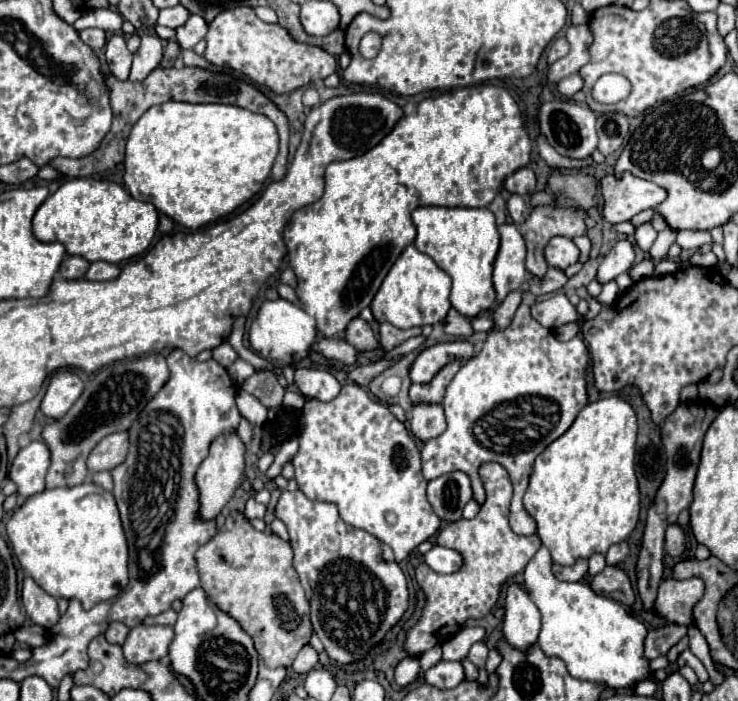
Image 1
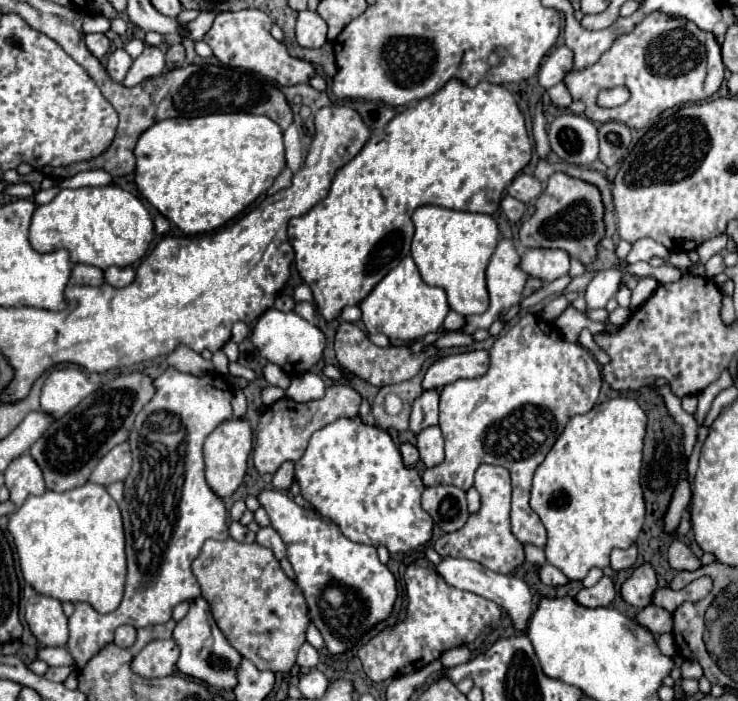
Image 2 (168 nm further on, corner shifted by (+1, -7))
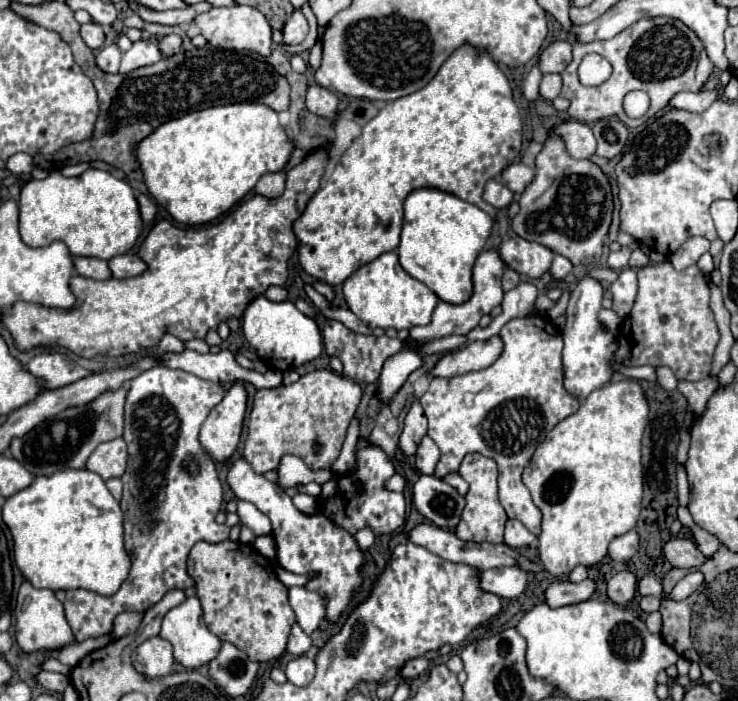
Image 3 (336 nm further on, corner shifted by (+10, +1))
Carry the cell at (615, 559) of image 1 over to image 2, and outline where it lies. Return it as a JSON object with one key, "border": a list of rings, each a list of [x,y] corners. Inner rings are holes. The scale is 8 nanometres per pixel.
{"border":[[[631,545],[629,549],[613,549],[611,551],[611,567],[615,571],[629,569],[629,567],[633,567],[635,561],[637,561],[637,547],[635,545]]]}

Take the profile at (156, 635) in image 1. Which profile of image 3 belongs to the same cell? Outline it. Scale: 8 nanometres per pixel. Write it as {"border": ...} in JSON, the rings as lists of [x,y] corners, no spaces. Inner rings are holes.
{"border":[[[150,637],[138,645],[132,653],[132,665],[146,677],[164,677],[174,671],[174,657],[170,641],[162,637]]]}

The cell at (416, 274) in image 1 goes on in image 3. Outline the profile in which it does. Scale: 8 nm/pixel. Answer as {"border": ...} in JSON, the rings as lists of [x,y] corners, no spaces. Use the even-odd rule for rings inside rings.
{"border":[[[388,251],[352,273],[344,283],[344,299],[350,311],[356,313],[370,329],[412,329],[416,325],[428,325],[438,303],[434,291],[402,269],[396,251]]]}

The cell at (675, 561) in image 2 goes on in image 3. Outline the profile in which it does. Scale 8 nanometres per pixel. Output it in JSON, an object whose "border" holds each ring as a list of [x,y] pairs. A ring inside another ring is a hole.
{"border":[[[672,537],[662,551],[664,557],[672,563],[672,567],[700,567],[706,561],[706,557],[688,539]]]}

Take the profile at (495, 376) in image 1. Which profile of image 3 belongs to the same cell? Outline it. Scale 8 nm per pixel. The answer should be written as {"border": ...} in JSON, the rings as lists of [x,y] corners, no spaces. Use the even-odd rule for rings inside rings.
{"border":[[[542,315],[512,319],[502,327],[500,339],[504,349],[494,365],[460,377],[434,377],[428,391],[420,397],[424,415],[428,417],[428,435],[442,453],[434,477],[442,479],[448,473],[456,473],[468,453],[494,459],[499,472],[498,496],[506,515],[538,535],[542,513],[532,503],[530,491],[520,479],[522,469],[548,431],[572,415],[580,407],[580,401],[564,389],[564,343],[562,333],[550,319]]]}

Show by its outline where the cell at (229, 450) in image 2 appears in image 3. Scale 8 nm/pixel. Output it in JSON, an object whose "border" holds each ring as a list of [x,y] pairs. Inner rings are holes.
{"border":[[[236,383],[226,393],[226,397],[210,411],[208,419],[200,429],[202,449],[212,457],[212,461],[224,463],[232,457],[240,441],[244,413],[246,391],[240,383]]]}

